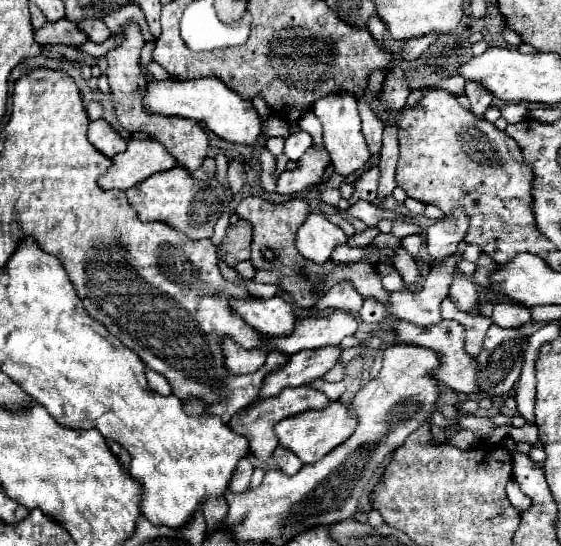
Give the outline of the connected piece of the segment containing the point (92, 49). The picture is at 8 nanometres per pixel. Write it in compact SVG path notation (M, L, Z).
M86 41L84 45L80 45L80 47L76 47L76 49L80 49L80 51L88 53L88 55L100 57L100 55L106 55L106 53L110 51L110 45L108 45L108 41L104 41L102 45L98 45L98 43L92 43L92 41Z

